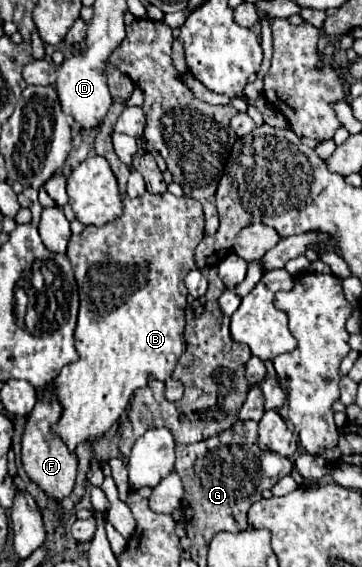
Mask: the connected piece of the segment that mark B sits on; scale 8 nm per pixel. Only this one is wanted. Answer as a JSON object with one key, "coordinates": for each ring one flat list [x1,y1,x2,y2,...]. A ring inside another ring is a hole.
{"coordinates":[[168,191,162,195,144,193,136,199,124,197,122,203,124,211,118,219,102,227,88,225,84,233,70,237,66,251,72,261,80,293,80,315,74,333,74,347,80,359,62,367,56,377,56,395,64,405,64,411,60,421,54,425,54,431,62,437,70,451,74,451,82,441,104,435,128,407,132,393,138,387,144,387,150,379,165,383,165,395,169,401,180,400,184,393,182,383,174,381,171,375,178,357,186,349,184,325,188,291,184,277,196,267,194,249,204,237,204,211,196,199,190,199,188,195,176,197]]}

